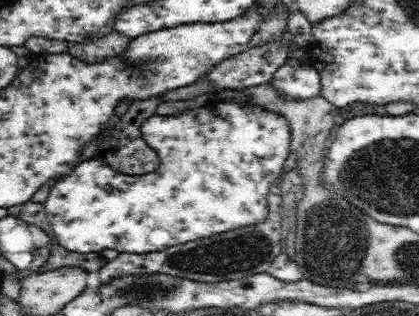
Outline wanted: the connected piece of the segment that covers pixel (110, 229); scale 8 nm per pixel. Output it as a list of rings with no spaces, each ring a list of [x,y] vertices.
[[[221,94],[214,95],[213,99],[208,100],[202,107],[186,108],[174,115],[158,115],[150,117],[142,125],[142,137],[147,142],[148,147],[153,153],[159,155],[159,165],[156,171],[148,174],[126,175],[117,172],[110,164],[102,158],[90,158],[81,161],[67,176],[58,180],[50,189],[49,195],[43,204],[44,215],[50,220],[50,225],[54,230],[56,241],[68,251],[80,253],[90,253],[90,251],[100,251],[113,249],[119,253],[146,253],[151,251],[162,251],[164,247],[194,241],[210,237],[214,234],[221,234],[225,231],[238,229],[247,225],[262,223],[266,216],[267,199],[270,187],[278,181],[282,181],[281,171],[284,161],[288,157],[291,144],[291,133],[288,121],[274,111],[267,111],[262,106],[254,104],[238,104],[234,100],[226,100]]]

